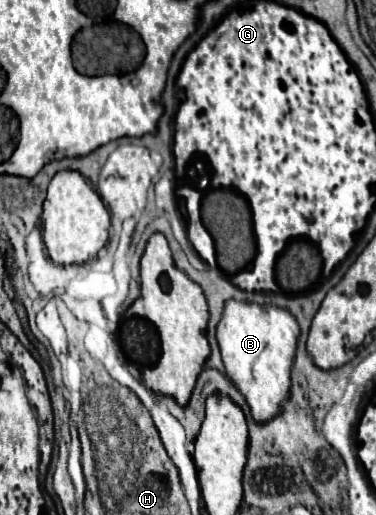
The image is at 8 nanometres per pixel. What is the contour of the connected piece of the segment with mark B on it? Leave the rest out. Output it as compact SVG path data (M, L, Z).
M228 300L224 304L222 318L216 326L222 362L226 366L226 376L246 398L256 422L268 422L274 418L274 414L278 414L282 404L288 400L290 370L294 364L298 334L300 328L296 318L284 308L238 300Z

